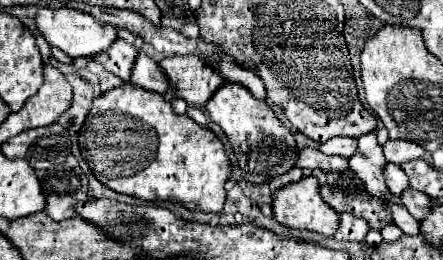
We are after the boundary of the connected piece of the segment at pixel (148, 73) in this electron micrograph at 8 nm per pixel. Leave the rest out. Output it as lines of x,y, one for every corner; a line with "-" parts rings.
139,52
131,70
131,78
129,84
157,92
157,94
165,94
167,92
167,80
163,76
163,72
159,70
157,62
153,58
149,58
145,52

